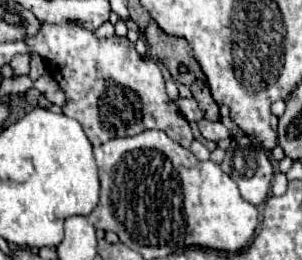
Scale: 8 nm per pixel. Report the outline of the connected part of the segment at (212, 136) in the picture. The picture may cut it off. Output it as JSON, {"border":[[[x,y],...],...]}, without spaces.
{"border":[[[203,118],[203,120],[199,120],[199,122],[197,122],[197,126],[199,126],[199,130],[201,130],[203,138],[213,140],[213,142],[223,140],[223,138],[227,138],[227,136],[229,136],[227,128],[225,128],[221,122],[209,122],[209,120],[205,120],[205,118]]]}

